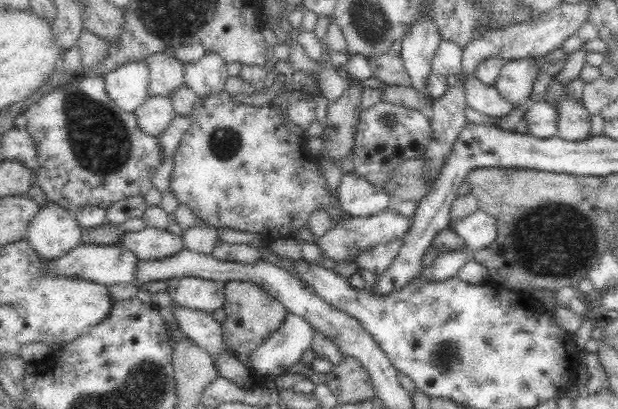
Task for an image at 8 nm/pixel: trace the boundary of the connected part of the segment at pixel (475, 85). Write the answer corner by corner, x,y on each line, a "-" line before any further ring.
475,74
471,79
463,79
463,86
468,106
483,115
501,118
514,109
494,85
485,85

